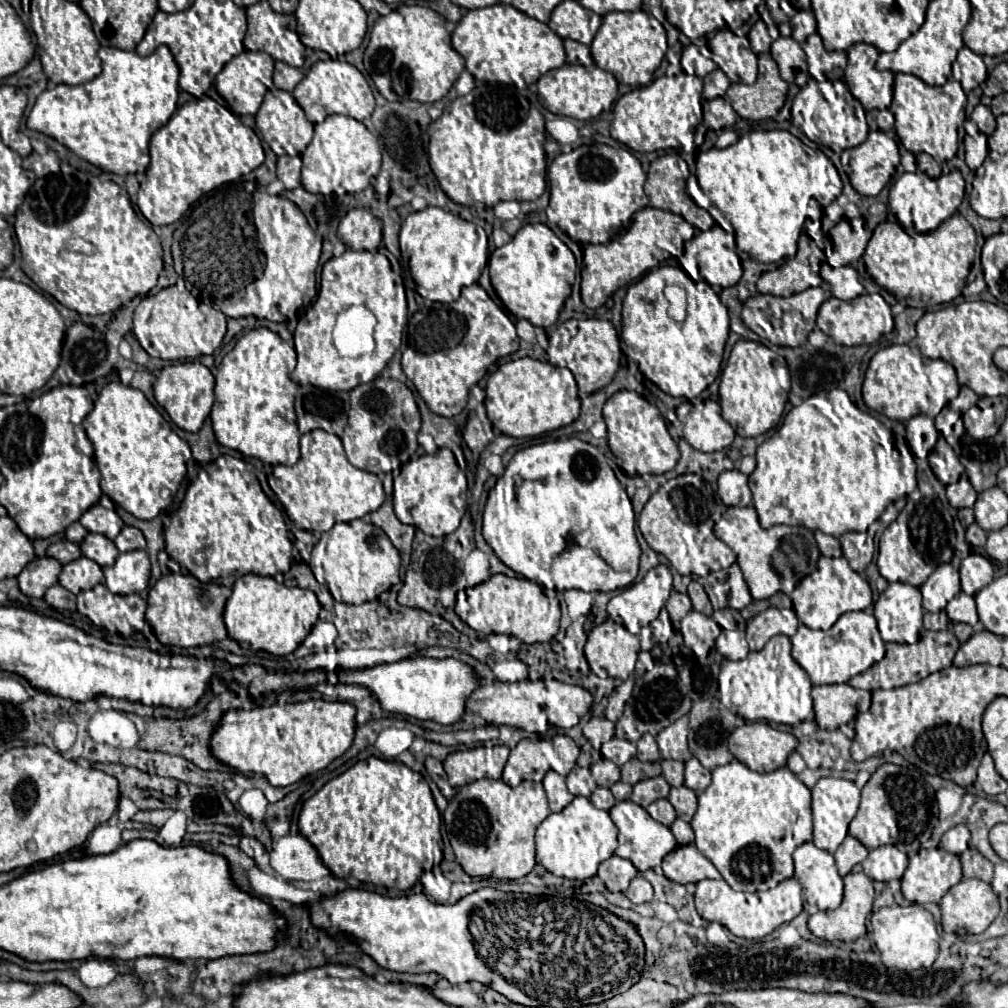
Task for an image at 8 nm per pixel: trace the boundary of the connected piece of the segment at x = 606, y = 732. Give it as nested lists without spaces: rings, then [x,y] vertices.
[[[593,716],[593,718],[585,724],[583,734],[585,734],[585,738],[591,742],[591,746],[593,746],[595,750],[599,750],[603,742],[607,742],[609,738],[615,736],[615,724],[609,722],[607,718],[597,718],[597,716]]]

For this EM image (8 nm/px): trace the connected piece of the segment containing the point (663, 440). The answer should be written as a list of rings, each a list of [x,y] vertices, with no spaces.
[[[629,390],[615,392],[605,402],[602,414],[609,432],[609,448],[617,458],[617,466],[623,468],[629,476],[665,474],[675,468],[679,460],[677,444],[669,436],[661,412],[653,404],[649,404],[643,396]]]

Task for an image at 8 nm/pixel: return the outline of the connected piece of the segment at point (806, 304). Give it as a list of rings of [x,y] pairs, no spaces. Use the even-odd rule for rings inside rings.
[[[809,288],[809,290],[793,294],[789,298],[757,294],[743,304],[741,318],[747,324],[747,328],[751,328],[757,336],[761,336],[761,338],[765,338],[777,346],[797,348],[797,346],[807,342],[809,332],[815,328],[817,310],[825,302],[825,298],[827,298],[827,292],[823,288]]]

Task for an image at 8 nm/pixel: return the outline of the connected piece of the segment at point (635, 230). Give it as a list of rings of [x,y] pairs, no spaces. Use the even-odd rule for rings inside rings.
[[[643,208],[633,214],[629,230],[611,240],[609,244],[589,244],[583,250],[583,270],[581,270],[581,298],[589,308],[599,308],[605,300],[619,288],[631,284],[647,270],[659,266],[667,258],[677,258],[683,254],[683,244],[693,238],[693,226],[681,216],[657,208]]]

